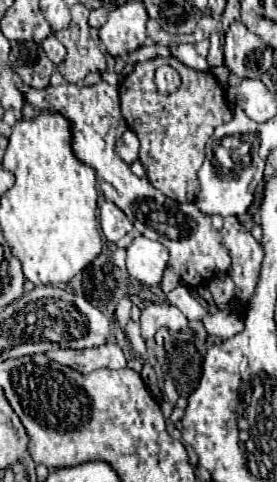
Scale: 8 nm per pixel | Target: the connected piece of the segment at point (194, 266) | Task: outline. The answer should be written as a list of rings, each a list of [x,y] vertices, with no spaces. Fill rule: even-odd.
[[[98,82],[94,86],[76,86],[76,84],[62,84],[46,88],[46,90],[30,90],[26,86],[20,88],[26,100],[38,110],[58,110],[66,114],[72,122],[72,148],[76,156],[94,168],[100,190],[104,192],[106,200],[122,206],[122,212],[132,220],[134,228],[144,234],[146,238],[158,240],[160,244],[168,246],[170,262],[168,266],[180,276],[182,284],[188,288],[196,288],[212,278],[216,272],[230,270],[230,252],[222,242],[222,234],[212,228],[212,220],[208,214],[200,212],[196,204],[180,204],[166,198],[160,190],[156,190],[148,178],[138,178],[132,174],[130,166],[124,164],[116,152],[114,142],[124,134],[126,120],[120,116],[120,102],[118,102],[118,88],[106,82]]]

